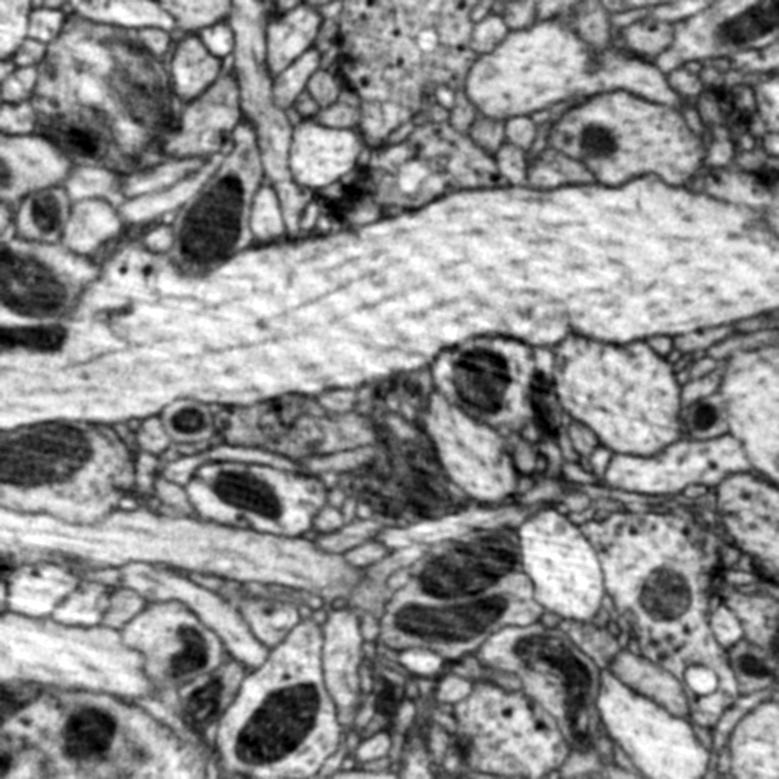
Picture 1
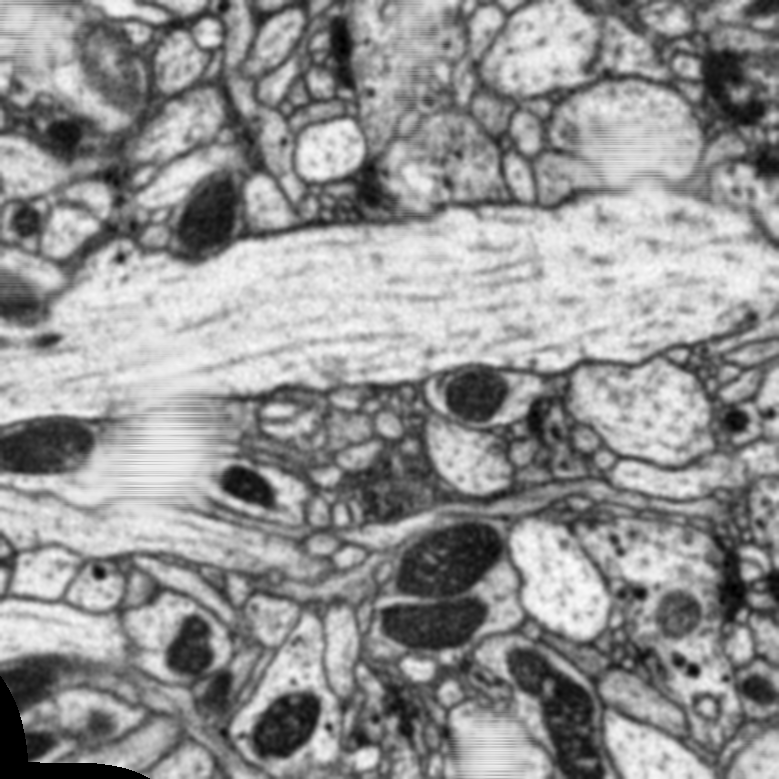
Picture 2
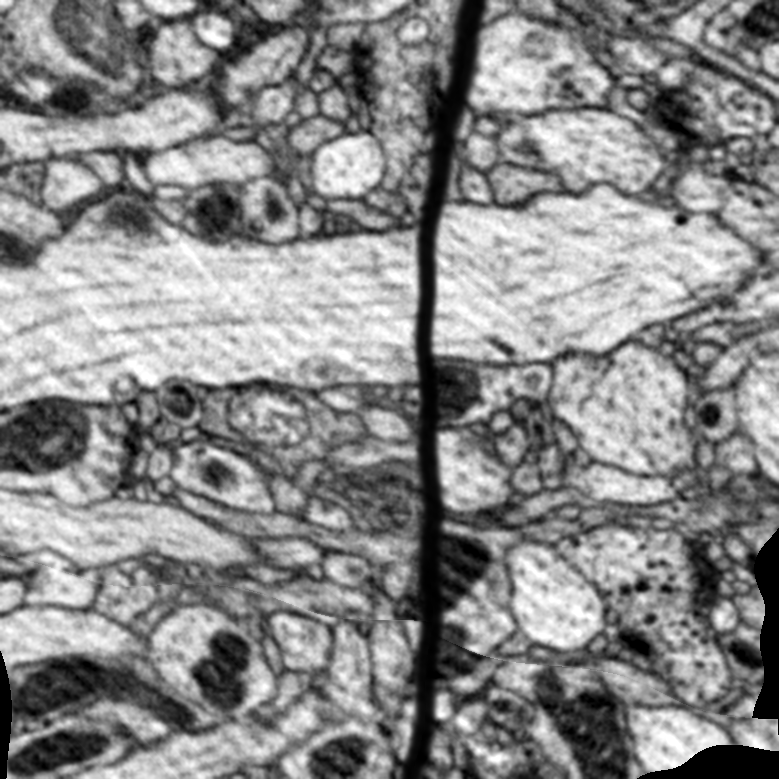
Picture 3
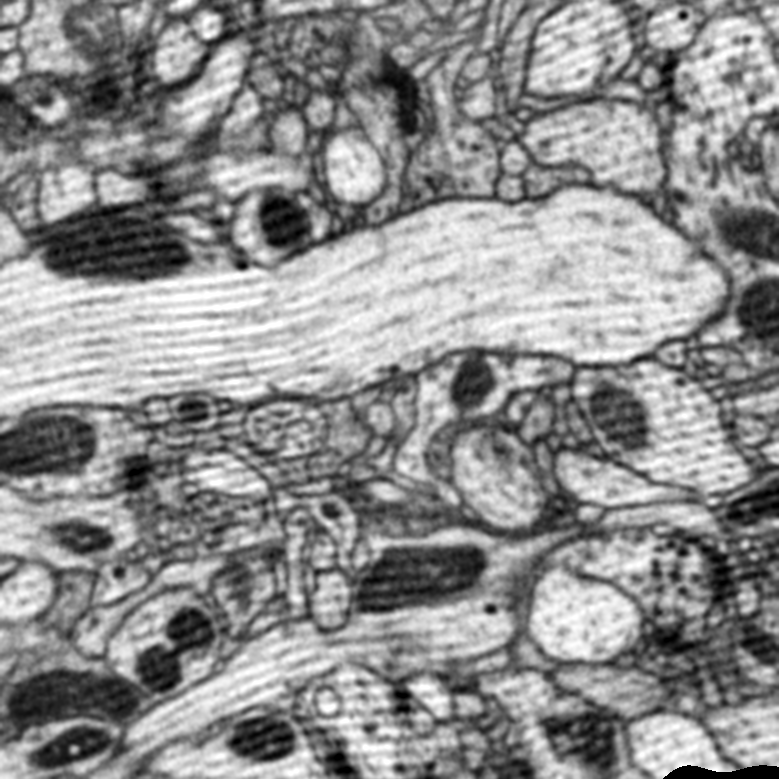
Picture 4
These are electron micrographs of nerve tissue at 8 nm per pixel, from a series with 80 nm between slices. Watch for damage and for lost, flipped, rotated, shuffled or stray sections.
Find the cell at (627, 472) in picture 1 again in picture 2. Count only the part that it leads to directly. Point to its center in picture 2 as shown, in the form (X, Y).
(759, 458)

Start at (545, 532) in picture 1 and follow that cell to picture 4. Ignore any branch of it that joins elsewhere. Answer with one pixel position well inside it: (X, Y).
(583, 621)

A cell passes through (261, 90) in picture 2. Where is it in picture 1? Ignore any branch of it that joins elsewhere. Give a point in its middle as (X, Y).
(287, 86)

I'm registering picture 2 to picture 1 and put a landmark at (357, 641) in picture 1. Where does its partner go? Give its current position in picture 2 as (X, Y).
(354, 644)

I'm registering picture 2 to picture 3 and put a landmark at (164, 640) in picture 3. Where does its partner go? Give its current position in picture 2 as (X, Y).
(134, 626)

